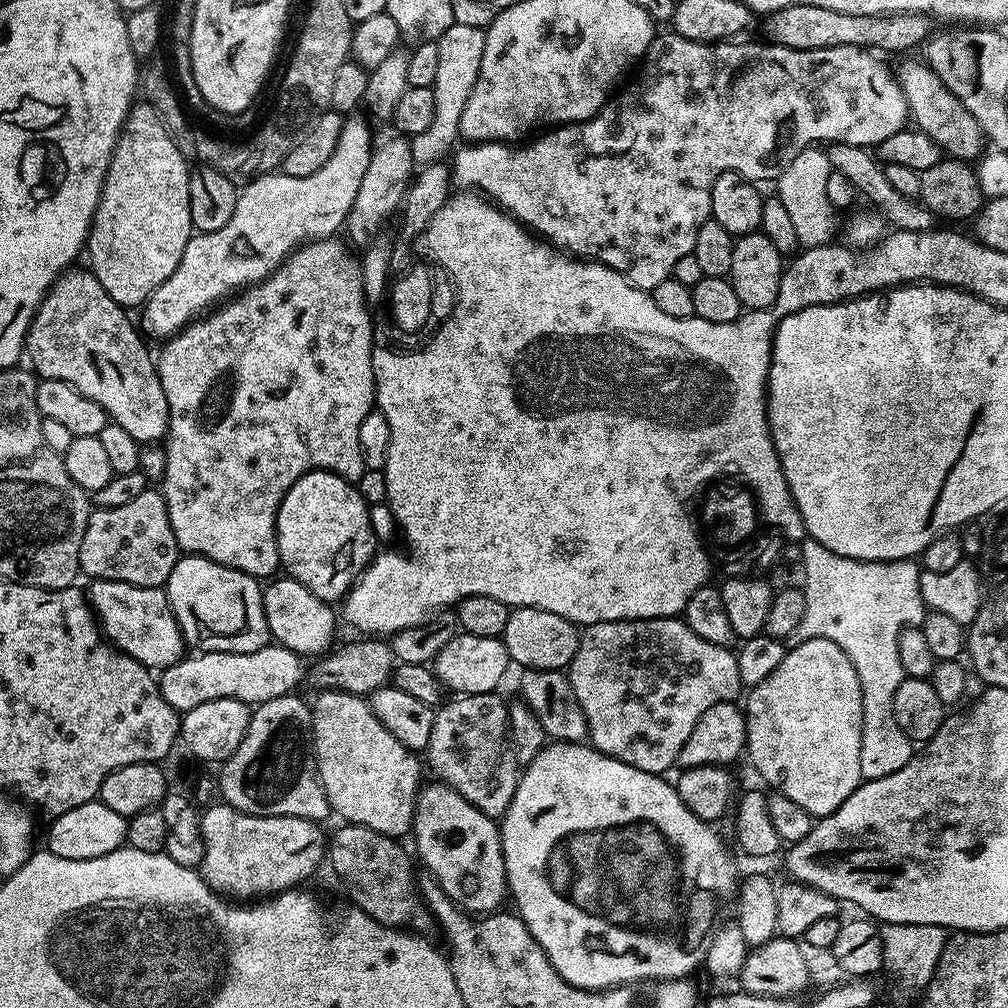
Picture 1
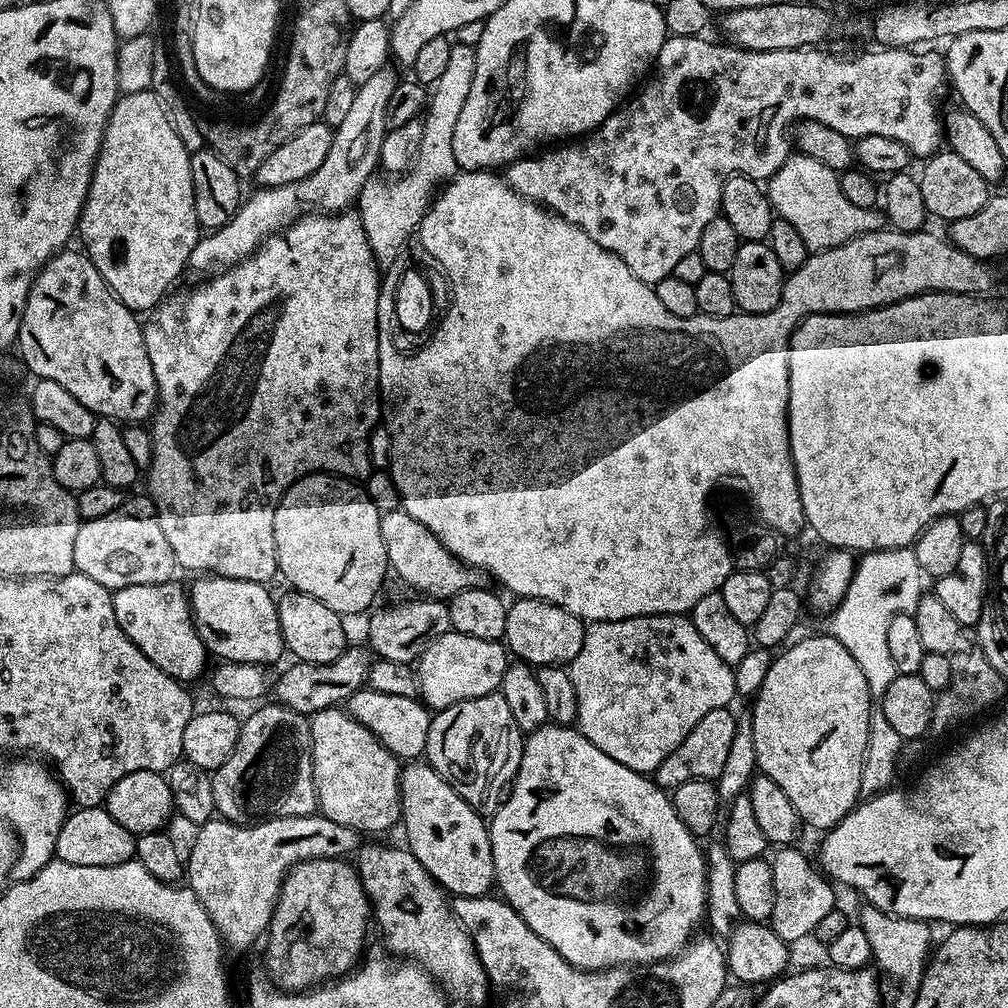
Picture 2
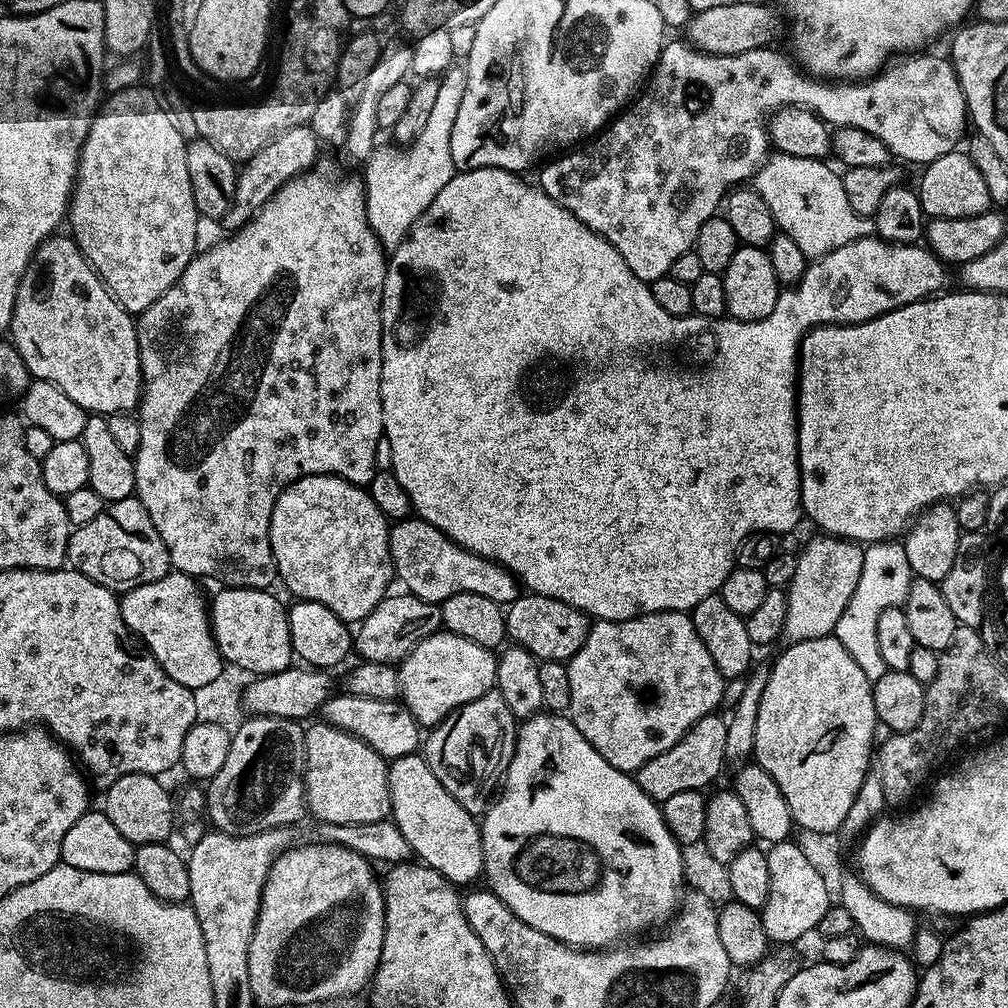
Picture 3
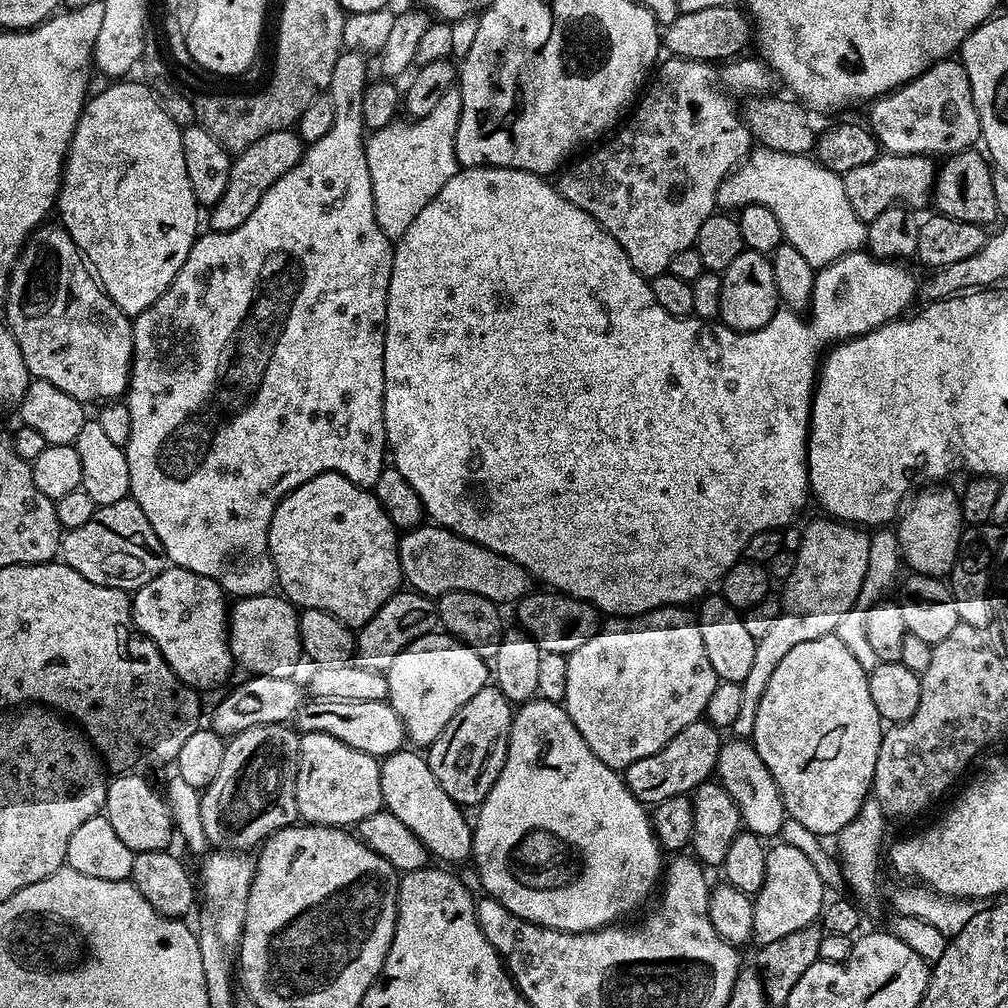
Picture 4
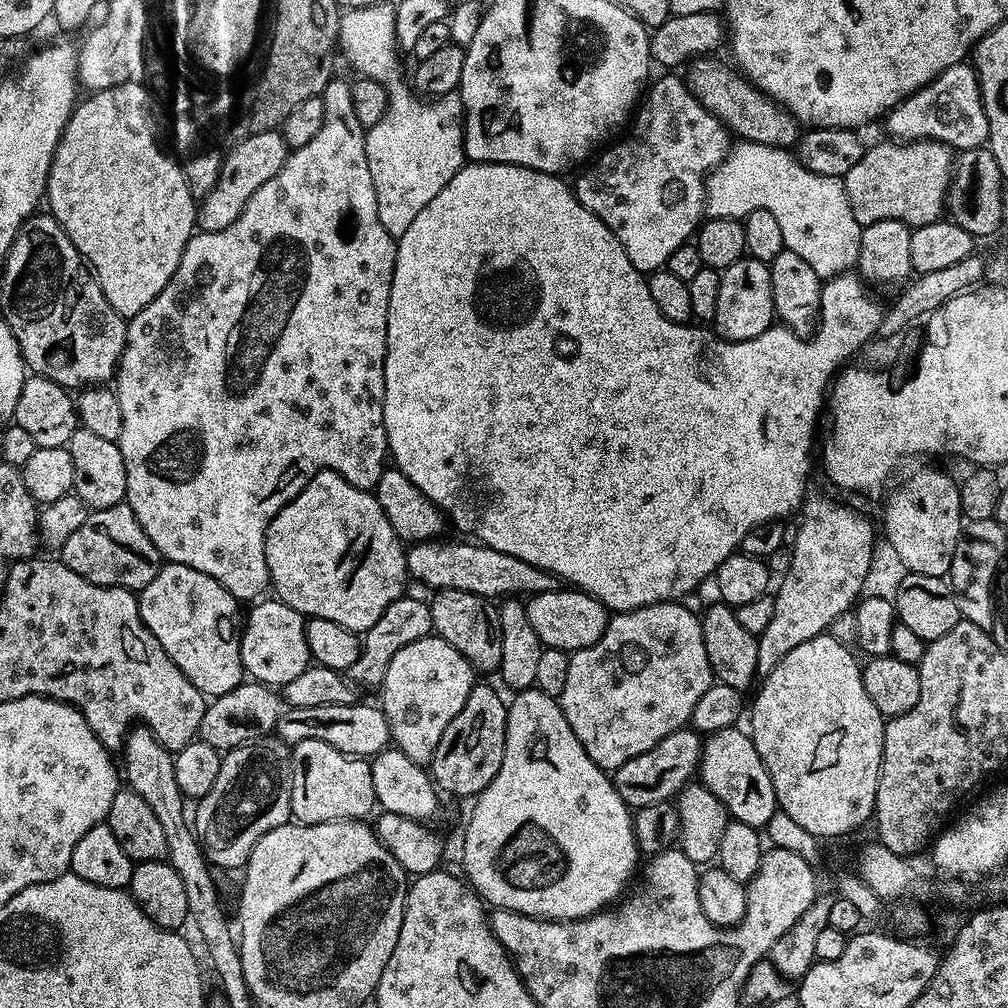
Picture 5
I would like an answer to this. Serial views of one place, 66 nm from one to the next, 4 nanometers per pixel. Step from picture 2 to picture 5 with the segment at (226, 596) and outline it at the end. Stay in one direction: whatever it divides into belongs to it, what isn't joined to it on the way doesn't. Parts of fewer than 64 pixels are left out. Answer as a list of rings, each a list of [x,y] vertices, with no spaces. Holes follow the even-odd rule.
[[[278,598],[261,599],[247,609],[246,619],[242,624],[240,653],[245,673],[255,683],[267,686],[283,686],[294,682],[298,674],[310,667],[306,630],[306,617]]]

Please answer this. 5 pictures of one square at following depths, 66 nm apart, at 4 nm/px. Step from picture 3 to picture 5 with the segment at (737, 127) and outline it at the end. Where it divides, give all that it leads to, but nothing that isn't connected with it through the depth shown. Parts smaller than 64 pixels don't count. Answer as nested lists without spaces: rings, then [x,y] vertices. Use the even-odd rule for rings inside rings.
[[[961,62],[942,70],[926,86],[922,86],[914,94],[907,96],[900,105],[887,113],[889,137],[900,142],[909,140],[937,140],[953,150],[965,152],[971,148],[983,148],[988,142],[988,123],[980,94],[980,83],[976,77],[976,69],[971,63]],[[664,74],[654,84],[647,89],[642,103],[635,109],[632,129],[631,124],[627,129],[628,137],[609,143],[574,180],[578,202],[582,202],[586,210],[593,212],[610,229],[614,238],[622,242],[630,262],[645,274],[663,269],[670,254],[695,237],[706,212],[706,177],[724,161],[730,147],[730,133],[724,123],[710,114],[698,98],[694,98],[681,77],[679,80],[676,74]]]

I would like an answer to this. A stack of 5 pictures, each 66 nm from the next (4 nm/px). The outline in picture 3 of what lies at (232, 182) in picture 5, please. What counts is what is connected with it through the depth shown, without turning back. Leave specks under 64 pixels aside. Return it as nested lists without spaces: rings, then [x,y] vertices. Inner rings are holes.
[[[308,124],[294,126],[278,134],[266,146],[262,146],[262,150],[255,152],[239,169],[234,198],[224,215],[223,227],[228,227],[228,230],[243,228],[280,187],[293,180],[295,176],[301,176],[316,163],[321,155],[320,148],[322,141],[316,137],[314,130]]]

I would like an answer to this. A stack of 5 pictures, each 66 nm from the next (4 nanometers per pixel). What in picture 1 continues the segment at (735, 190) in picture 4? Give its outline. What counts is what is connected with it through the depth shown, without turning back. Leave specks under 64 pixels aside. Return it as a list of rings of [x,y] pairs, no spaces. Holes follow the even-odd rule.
[[[813,146],[799,152],[778,178],[778,195],[794,222],[801,245],[817,248],[819,244],[827,244],[835,237],[832,235],[836,232],[838,209],[826,194],[826,182],[830,182],[833,171],[827,151],[823,147]]]

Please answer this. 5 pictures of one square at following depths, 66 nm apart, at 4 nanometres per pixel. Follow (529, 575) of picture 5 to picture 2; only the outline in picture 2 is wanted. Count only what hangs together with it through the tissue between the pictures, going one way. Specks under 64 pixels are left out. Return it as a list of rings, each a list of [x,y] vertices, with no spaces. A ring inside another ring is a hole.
[[[401,507],[383,513],[380,518],[382,526],[382,546],[386,546],[386,558],[389,569],[404,584],[413,588],[413,593],[423,594],[433,600],[449,601],[467,588],[489,587],[490,580],[479,568],[471,568],[469,564],[463,564],[458,557],[450,554],[422,522],[410,518]]]

